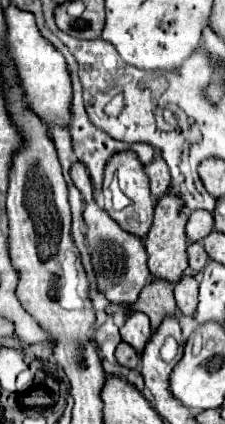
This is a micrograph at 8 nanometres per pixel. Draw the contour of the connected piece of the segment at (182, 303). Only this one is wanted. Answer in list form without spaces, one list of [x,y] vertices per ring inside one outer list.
[[[184,272],[182,280],[178,280],[178,284],[174,284],[174,296],[176,296],[178,310],[184,316],[194,314],[194,310],[198,306],[198,280],[196,280],[196,276]]]

